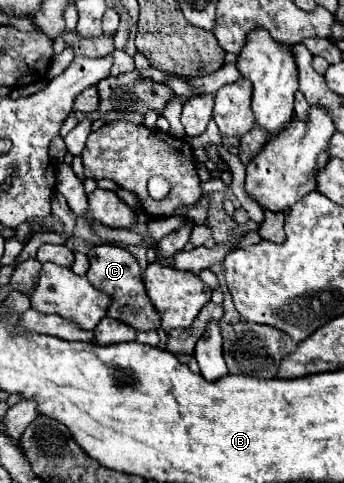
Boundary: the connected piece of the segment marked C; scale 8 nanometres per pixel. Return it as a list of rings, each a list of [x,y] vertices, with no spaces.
[[[100,244],[88,250],[88,262],[90,268],[86,272],[88,280],[92,282],[92,286],[104,294],[110,296],[110,306],[106,316],[126,322],[136,330],[158,330],[160,328],[160,314],[156,312],[154,304],[148,300],[146,288],[142,284],[142,272],[140,266],[136,262],[136,258],[120,246],[114,244]]]

